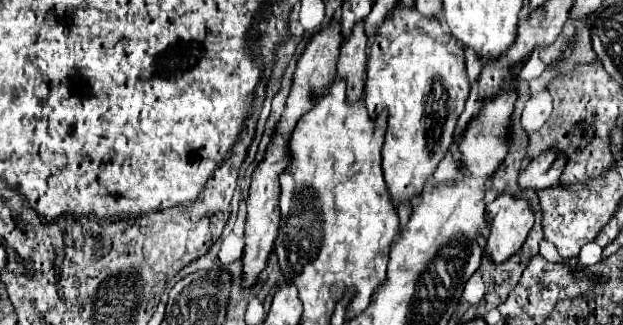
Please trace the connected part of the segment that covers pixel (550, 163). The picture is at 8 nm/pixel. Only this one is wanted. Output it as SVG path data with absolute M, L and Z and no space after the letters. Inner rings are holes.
M538 155L538 159L532 159L518 177L520 189L548 189L550 185L556 185L560 179L560 173L564 169L566 159L562 155Z

